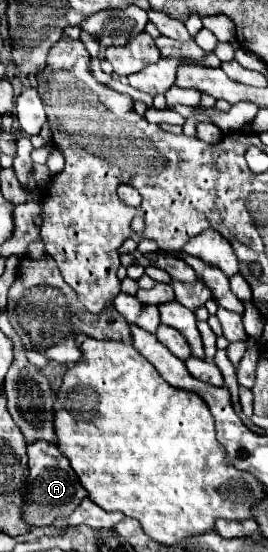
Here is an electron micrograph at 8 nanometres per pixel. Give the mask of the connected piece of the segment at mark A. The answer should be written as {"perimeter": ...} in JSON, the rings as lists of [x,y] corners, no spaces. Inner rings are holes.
{"perimeter":[[[48,441],[30,443],[28,467],[30,467],[30,479],[28,479],[28,493],[24,503],[24,521],[28,521],[30,525],[48,525],[58,517],[68,517],[88,495],[86,489],[82,489],[82,485],[78,483],[76,473],[68,467],[66,457],[60,453],[56,443],[48,443]]]}

